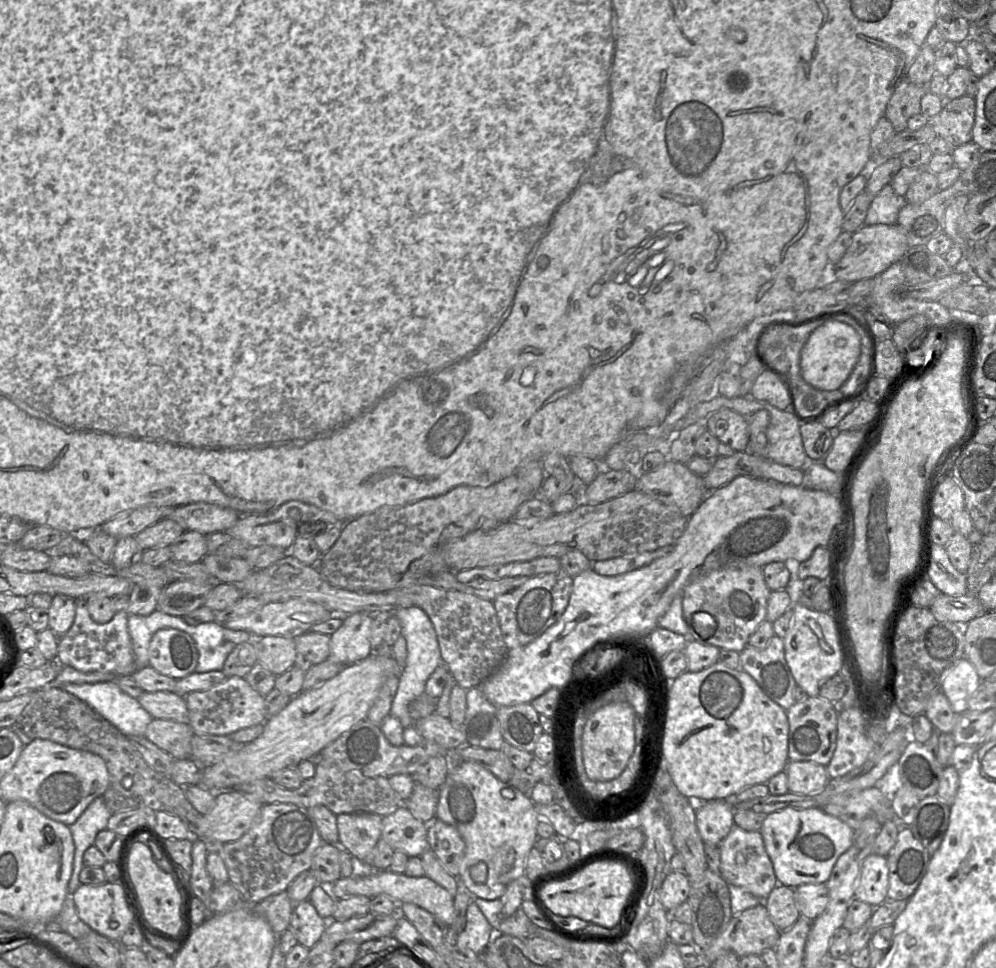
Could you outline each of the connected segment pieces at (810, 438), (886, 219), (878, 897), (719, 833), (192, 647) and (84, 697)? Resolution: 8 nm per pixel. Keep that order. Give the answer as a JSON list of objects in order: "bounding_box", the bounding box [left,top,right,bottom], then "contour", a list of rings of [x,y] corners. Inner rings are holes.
[{"bounding_box":[800,419,833,461],"contour":[[[819,419],[801,421],[800,432],[804,450],[810,460],[822,461],[833,443],[833,431]]]},{"bounding_box":[864,184,906,225],"contour":[[[887,184],[874,196],[868,208],[864,225],[896,224],[898,214],[906,203],[905,196],[896,194],[891,184]]]},{"bounding_box":[854,855,889,907],"contour":[[[868,855],[862,862],[854,898],[878,907],[887,899],[889,869],[886,856]]]},{"bounding_box":[696,800,734,845],"contour":[[[730,800],[696,802],[696,826],[704,843],[719,845],[734,825]]]},{"bounding_box":[149,628,198,680],"contour":[[[163,628],[154,633],[149,644],[149,666],[176,680],[195,672],[198,649],[190,635]]]},{"bounding_box":[56,666,151,737],"contour":[[[62,666],[56,682],[62,689],[75,695],[97,713],[117,727],[126,737],[144,737],[151,715],[141,706],[136,698],[123,692],[114,682],[116,675],[104,672],[81,672],[70,666]]]}]

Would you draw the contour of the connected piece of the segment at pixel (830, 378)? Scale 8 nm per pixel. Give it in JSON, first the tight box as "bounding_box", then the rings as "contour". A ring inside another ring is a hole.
{"bounding_box":[800,322,861,391],"contour":[[[824,322],[810,334],[800,352],[803,379],[812,387],[824,391],[837,391],[848,379],[861,354],[861,339],[857,331],[842,322]]]}

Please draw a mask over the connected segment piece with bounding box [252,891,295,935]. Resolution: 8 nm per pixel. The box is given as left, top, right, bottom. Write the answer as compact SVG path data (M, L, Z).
M286 891L271 895L252 906L256 913L266 919L276 935L281 935L289 928L295 904Z

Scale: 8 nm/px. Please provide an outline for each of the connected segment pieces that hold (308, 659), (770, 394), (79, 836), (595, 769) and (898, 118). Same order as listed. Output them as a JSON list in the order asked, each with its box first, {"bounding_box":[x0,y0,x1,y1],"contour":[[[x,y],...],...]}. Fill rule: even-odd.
[{"bounding_box":[294,632,330,671],"contour":[[[307,632],[294,639],[296,648],[295,665],[303,671],[320,664],[329,657],[330,636],[317,632]]]},{"bounding_box":[749,366,790,410],"contour":[[[764,366],[755,380],[749,396],[760,402],[767,402],[772,406],[787,410],[790,408],[790,384],[775,370]]]},{"bounding_box":[69,796,112,897],"contour":[[[101,796],[94,799],[81,816],[69,826],[75,845],[73,871],[69,881],[69,897],[81,884],[80,872],[84,867],[85,851],[94,845],[97,835],[107,828],[111,815],[112,813],[106,807]]]},{"bounding_box":[582,702,635,781],"contour":[[[626,702],[603,706],[589,717],[582,733],[582,758],[591,780],[609,781],[624,771],[635,748],[634,721],[635,712]]]},{"bounding_box":[884,77,928,133],"contour":[[[907,77],[897,84],[884,115],[896,133],[906,130],[908,119],[921,113],[921,99],[928,91],[928,85],[914,84]]]}]

